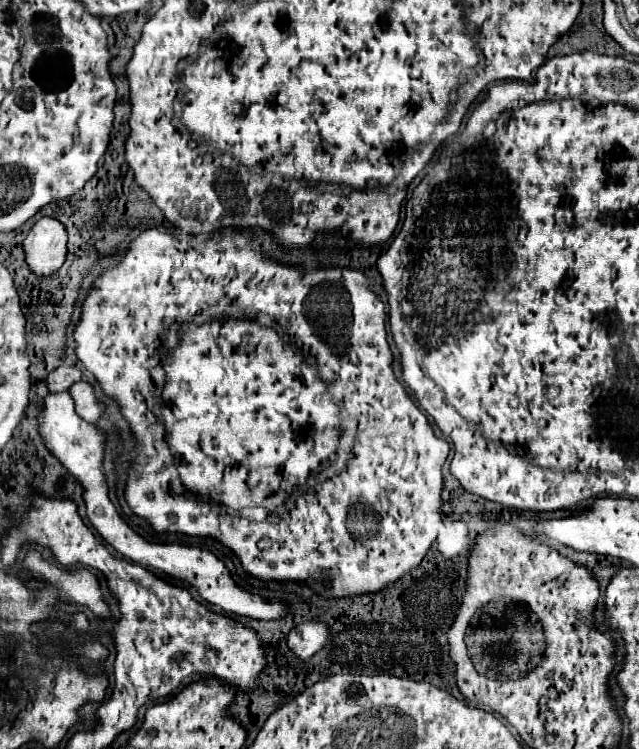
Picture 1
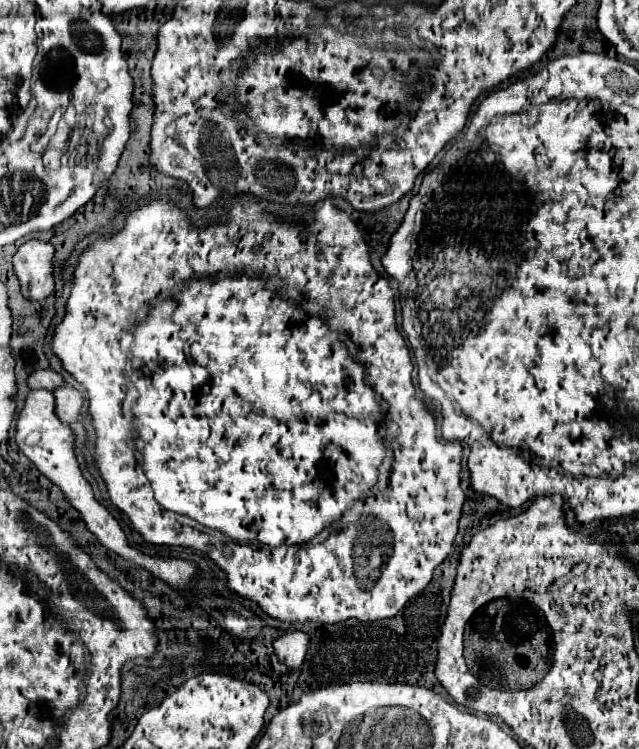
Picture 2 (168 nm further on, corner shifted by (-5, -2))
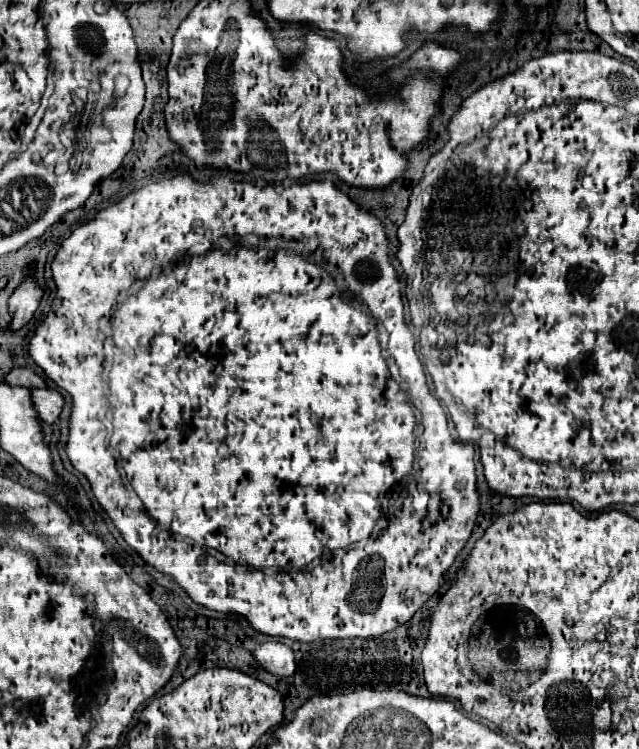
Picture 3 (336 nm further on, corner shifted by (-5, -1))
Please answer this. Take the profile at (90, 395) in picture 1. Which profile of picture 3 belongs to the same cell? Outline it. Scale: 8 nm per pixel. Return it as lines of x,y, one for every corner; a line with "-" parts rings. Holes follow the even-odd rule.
54,388
44,390
32,390
32,402
38,410
38,416
46,424
54,424
60,418
60,412
64,408
64,398

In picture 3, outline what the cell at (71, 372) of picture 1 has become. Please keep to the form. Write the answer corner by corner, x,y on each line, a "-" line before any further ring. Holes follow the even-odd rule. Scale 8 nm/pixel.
16,368
6,376
6,384
10,386
26,386
26,388
46,388
46,380
38,376
32,368

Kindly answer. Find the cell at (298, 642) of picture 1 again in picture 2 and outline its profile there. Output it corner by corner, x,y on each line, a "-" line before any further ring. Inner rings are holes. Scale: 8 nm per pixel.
302,631
284,633
284,635
280,635
278,639
274,639
272,647
274,647
276,657
278,657
284,665
296,669
296,667
302,665
304,657
306,657
306,651
308,651
308,635
302,633

